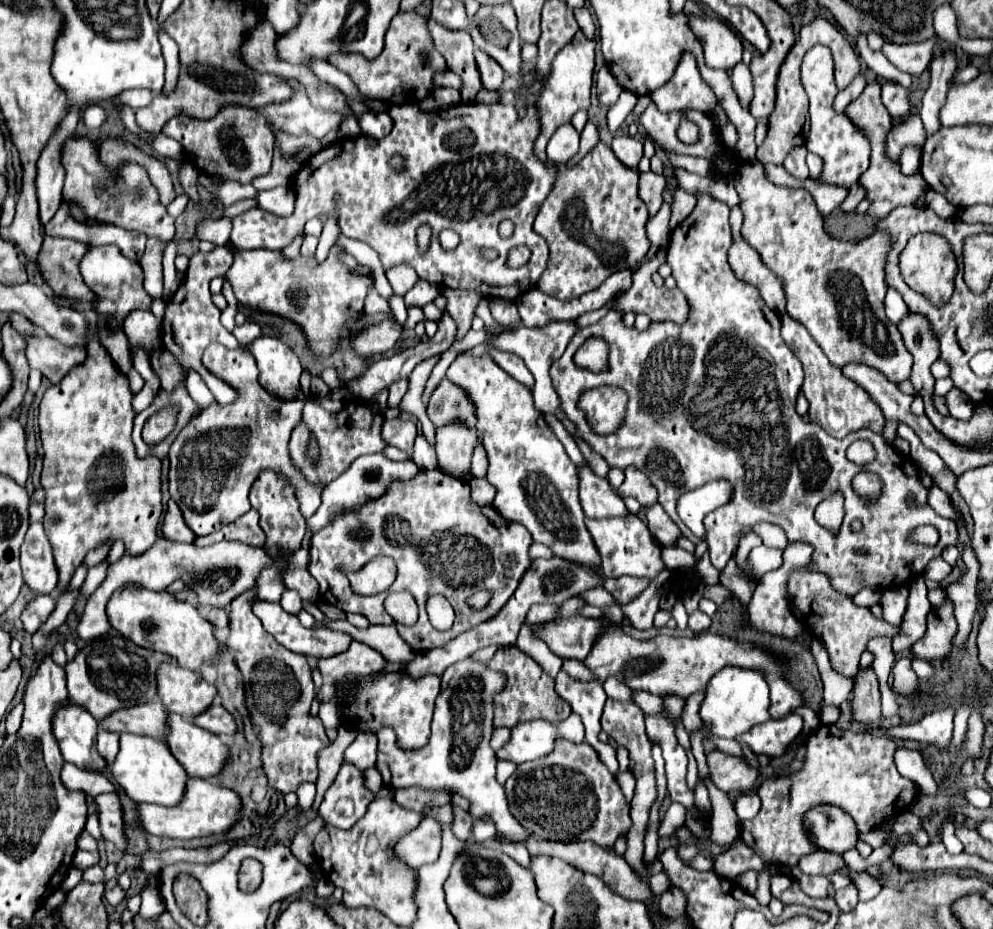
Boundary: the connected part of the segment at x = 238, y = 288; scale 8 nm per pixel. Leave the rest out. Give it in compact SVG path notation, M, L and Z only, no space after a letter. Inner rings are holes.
M334 245L328 259L318 263L316 257L302 255L286 259L282 251L236 251L234 263L226 273L226 281L242 307L258 313L272 313L298 325L306 337L312 359L324 361L338 351L342 333L348 329L348 321L360 315L360 311L352 311L352 305L364 305L364 297L370 287L368 277L354 275L350 267L340 261L342 253L344 249Z

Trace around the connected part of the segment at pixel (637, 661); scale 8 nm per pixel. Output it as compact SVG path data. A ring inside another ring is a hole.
M618 607L606 609L606 619L612 621L612 627L598 639L592 653L584 659L584 665L596 675L596 681L604 683L610 675L614 675L620 681L626 681L626 685L632 691L648 691L658 697L664 695L678 695L687 698L696 691L705 690L711 677L724 665L738 665L738 667L754 667L764 671L770 688L771 705L769 713L772 719L786 717L794 707L802 705L802 695L796 687L792 687L784 679L784 667L778 665L778 661L768 655L766 651L738 643L732 637L726 635L696 635L696 637L670 637L670 635L658 635L650 641L636 641L622 631L622 611Z

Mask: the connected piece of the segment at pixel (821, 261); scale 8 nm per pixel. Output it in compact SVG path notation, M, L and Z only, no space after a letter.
M758 161L744 163L740 167L740 171L734 177L734 187L742 197L740 207L744 213L744 241L762 255L762 261L778 277L782 277L788 299L788 315L808 329L808 333L820 345L828 361L840 369L848 363L864 363L868 367L882 371L892 383L902 383L910 379L912 355L904 347L900 331L888 321L884 313L884 259L890 249L889 233L878 231L872 237L862 239L858 243L840 243L836 239L830 239L822 229L822 215L816 209L812 195L804 189L772 185L764 175L762 163Z

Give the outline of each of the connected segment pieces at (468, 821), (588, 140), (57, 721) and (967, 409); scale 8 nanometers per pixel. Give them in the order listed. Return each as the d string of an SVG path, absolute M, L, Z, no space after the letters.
M450 803L450 805L452 805L452 815L454 815L454 819L452 819L452 833L458 839L466 841L470 837L470 829L472 829L474 819L472 819L472 815L468 811L460 809L456 803Z
M588 123L588 125L584 127L584 131L580 133L580 151L578 151L566 165L576 165L580 159L584 159L584 155L586 155L596 143L598 143L598 131L596 131L596 127L594 127L592 123Z
M60 707L52 717L52 733L68 763L88 771L102 771L104 759L96 751L98 723L84 707Z
M953 387L945 395L945 398L952 417L960 420L969 420L971 418L975 404L962 391Z

